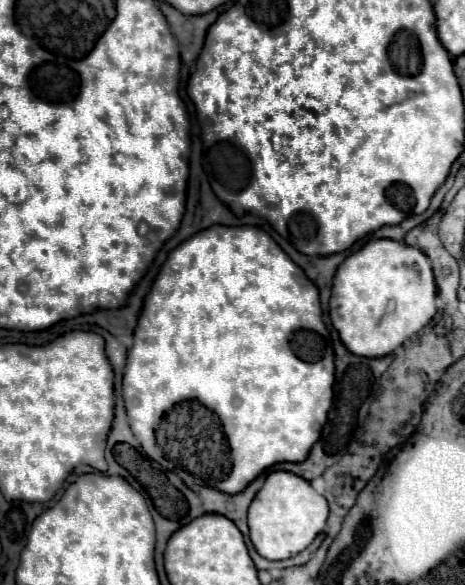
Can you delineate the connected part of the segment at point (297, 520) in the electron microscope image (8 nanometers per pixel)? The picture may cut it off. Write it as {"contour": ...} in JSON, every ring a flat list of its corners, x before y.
{"contour":[[273,471,267,475,261,491,249,507,249,531,251,543,257,553,269,561,289,559,301,553,313,543,313,539,325,529,329,517,329,505,323,495,319,495,309,481,297,477,289,471]]}

